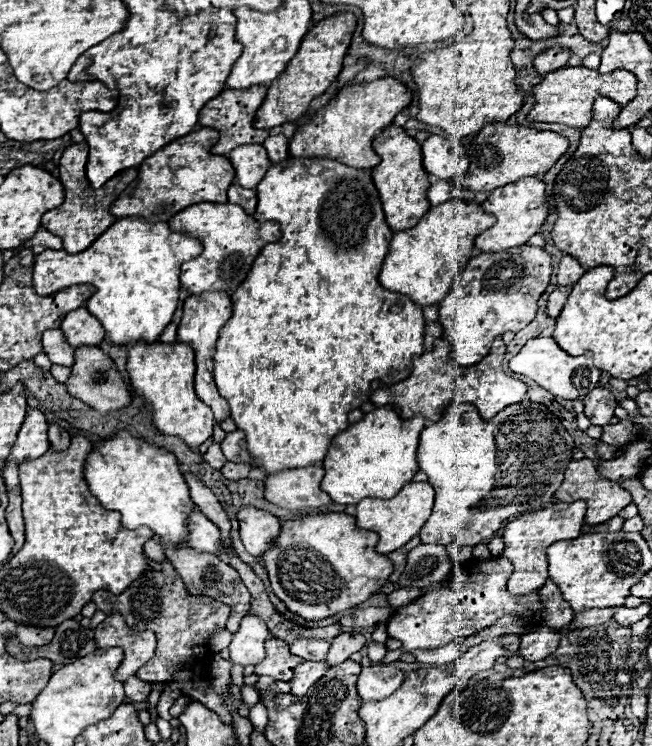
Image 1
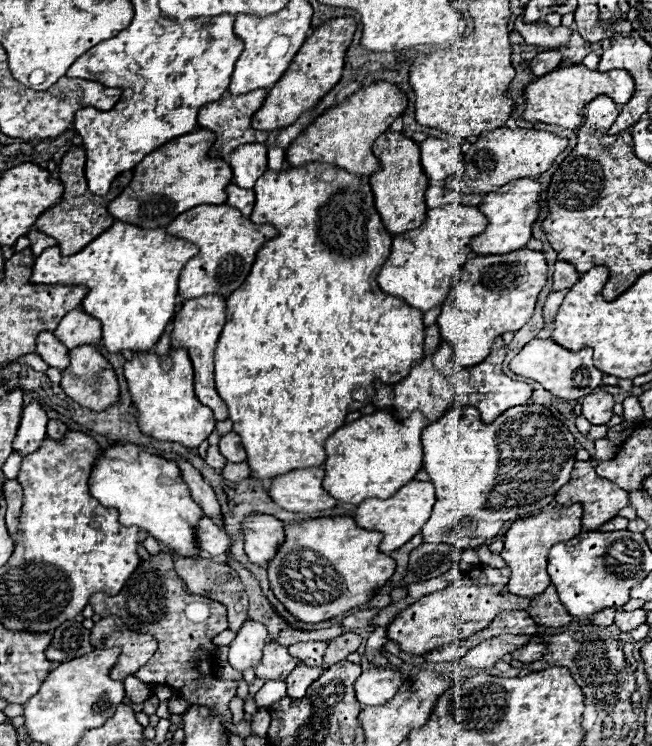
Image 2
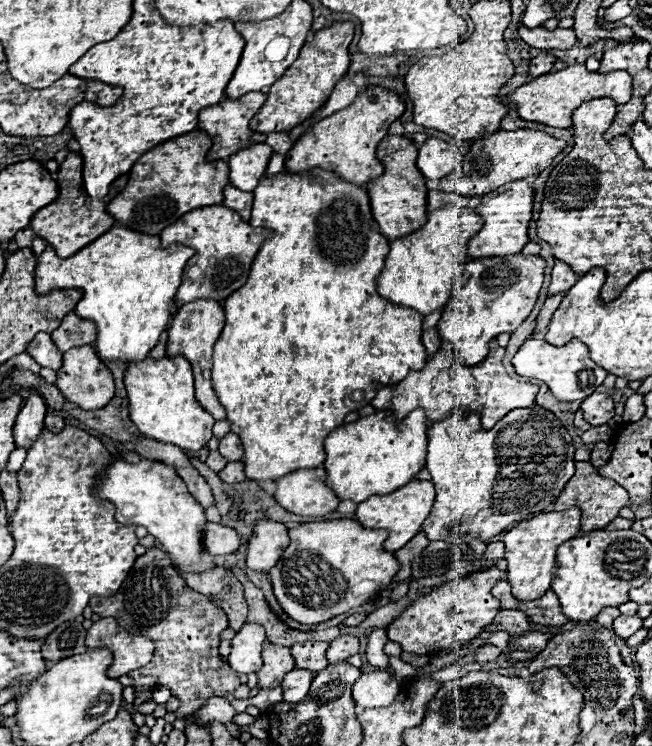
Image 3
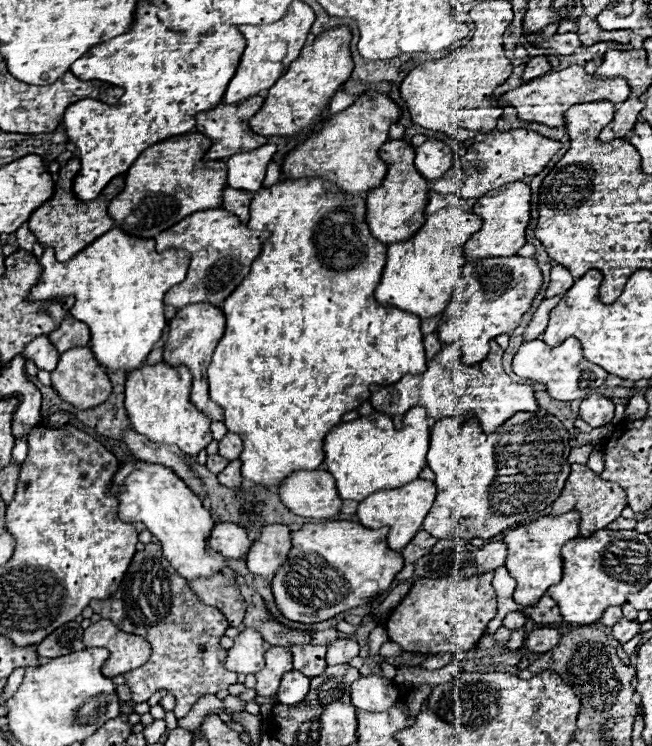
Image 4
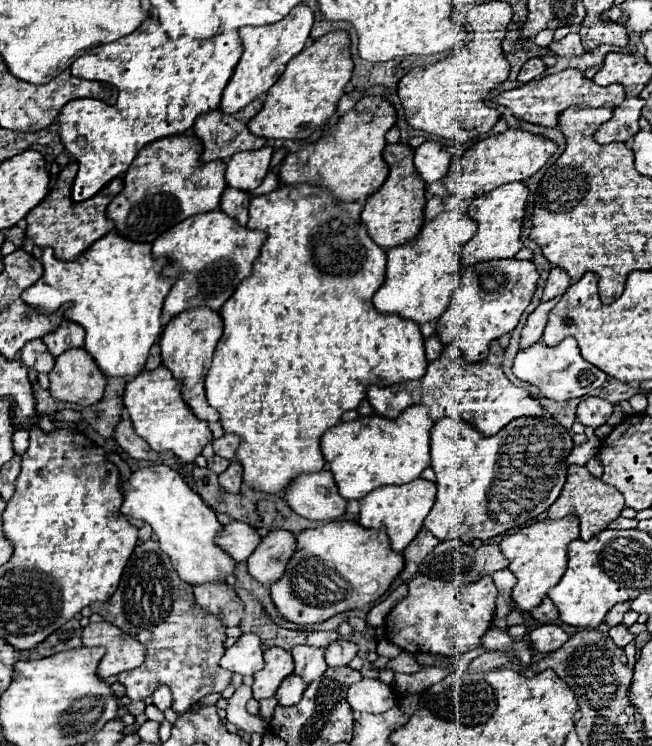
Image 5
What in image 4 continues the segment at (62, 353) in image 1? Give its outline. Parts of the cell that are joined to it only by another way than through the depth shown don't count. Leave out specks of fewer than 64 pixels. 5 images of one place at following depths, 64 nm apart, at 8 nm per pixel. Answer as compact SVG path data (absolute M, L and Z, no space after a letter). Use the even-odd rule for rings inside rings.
M48 336L34 338L34 342L30 342L24 348L24 356L28 360L32 360L40 370L48 370L48 372L52 372L56 368L58 358L60 358L60 354L54 350L54 346L50 346Z

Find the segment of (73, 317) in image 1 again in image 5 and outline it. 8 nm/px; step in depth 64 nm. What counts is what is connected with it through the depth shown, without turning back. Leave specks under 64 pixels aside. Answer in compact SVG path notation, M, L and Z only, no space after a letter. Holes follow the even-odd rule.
M64 320L60 324L60 328L54 330L54 334L46 334L46 338L42 338L42 340L54 356L60 356L68 348L82 348L84 336L86 336L86 332L82 326L78 326L76 322Z

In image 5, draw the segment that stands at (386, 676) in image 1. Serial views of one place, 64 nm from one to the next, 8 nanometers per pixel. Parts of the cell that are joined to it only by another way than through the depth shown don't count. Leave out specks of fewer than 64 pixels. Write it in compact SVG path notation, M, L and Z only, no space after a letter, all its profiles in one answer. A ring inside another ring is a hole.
M362 678L348 688L346 700L356 712L382 714L396 704L396 692L378 678Z

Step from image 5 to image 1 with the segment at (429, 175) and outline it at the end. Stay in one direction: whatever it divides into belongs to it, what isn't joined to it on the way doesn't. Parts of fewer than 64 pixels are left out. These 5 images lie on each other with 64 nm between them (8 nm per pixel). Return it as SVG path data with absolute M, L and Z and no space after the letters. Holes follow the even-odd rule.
M430 136L422 142L422 156L428 174L444 180L466 176L470 166L463 144L454 137L446 139L442 136Z

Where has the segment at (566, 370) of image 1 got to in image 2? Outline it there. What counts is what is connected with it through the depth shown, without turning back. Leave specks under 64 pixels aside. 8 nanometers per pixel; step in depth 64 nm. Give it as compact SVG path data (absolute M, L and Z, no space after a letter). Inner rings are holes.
M542 338L530 340L510 360L510 370L518 376L526 376L526 378L540 382L548 392L552 392L554 396L564 398L564 400L584 398L586 394L592 394L602 382L602 372L592 364L592 350L590 348L582 348L580 352L570 352L570 350L558 346L550 338L548 340L542 340Z

